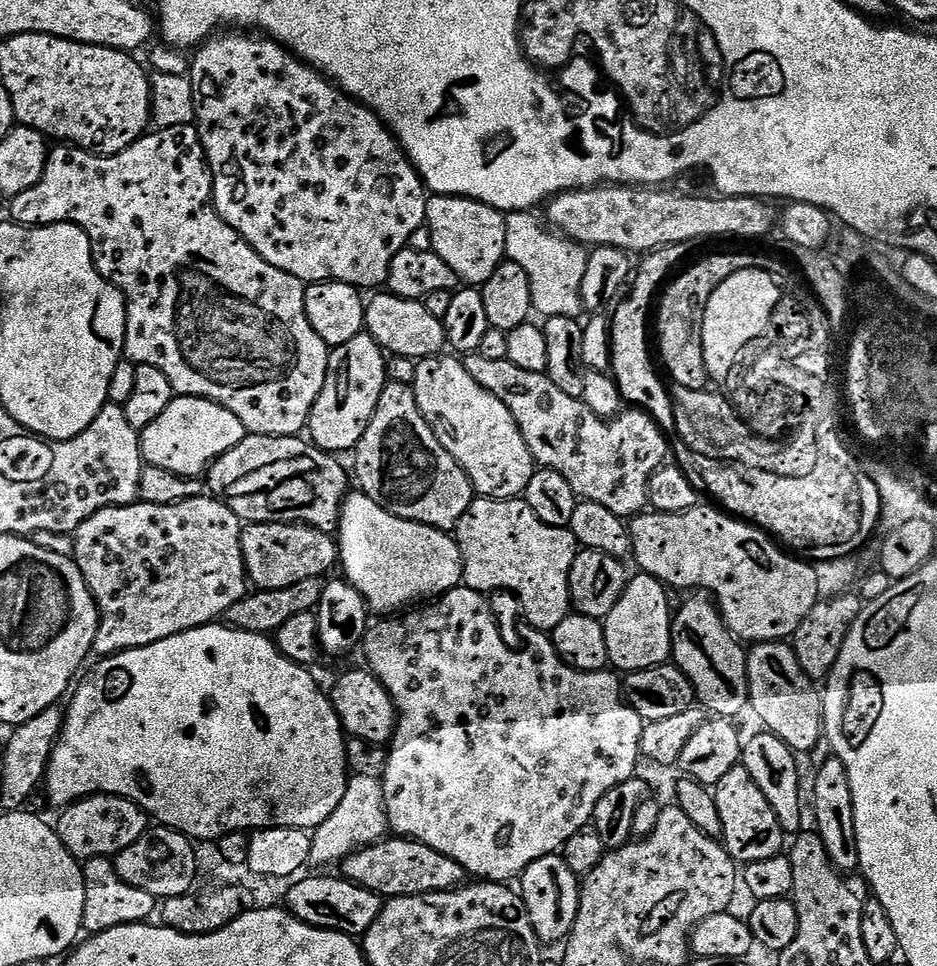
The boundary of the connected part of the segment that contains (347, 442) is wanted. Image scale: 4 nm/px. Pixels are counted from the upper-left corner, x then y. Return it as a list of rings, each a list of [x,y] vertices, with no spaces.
[[[361,334],[350,338],[350,342],[331,349],[324,389],[308,416],[306,432],[311,443],[324,452],[351,453],[362,438],[387,383],[386,353],[373,336]]]

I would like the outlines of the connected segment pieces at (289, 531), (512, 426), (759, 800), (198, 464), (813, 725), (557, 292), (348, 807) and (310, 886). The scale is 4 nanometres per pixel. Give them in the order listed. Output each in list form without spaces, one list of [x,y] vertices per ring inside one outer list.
[[[244,524],[240,533],[240,549],[244,555],[244,566],[249,581],[259,591],[282,590],[294,586],[298,582],[306,582],[306,578],[323,577],[338,564],[338,544],[329,533],[320,532],[309,524]]]
[[[437,354],[419,361],[412,389],[422,418],[426,418],[438,442],[462,466],[481,497],[494,500],[523,497],[538,465],[526,446],[522,430],[518,430],[518,422],[514,422],[514,414],[474,379],[463,359]]]
[[[737,766],[714,785],[714,795],[718,806],[718,815],[722,817],[724,831],[722,843],[732,855],[733,860],[747,866],[754,862],[762,862],[762,858],[774,858],[781,855],[780,848],[786,840],[786,834],[780,828],[774,810],[770,810],[770,802],[766,802],[762,790],[754,786],[754,778],[743,766]]]
[[[176,396],[170,402],[170,406],[166,406],[166,410],[162,410],[162,414],[158,414],[158,418],[154,418],[154,422],[150,422],[150,426],[146,426],[140,432],[140,454],[145,465],[162,466],[162,470],[170,470],[179,476],[200,478],[219,456],[234,450],[234,446],[238,446],[238,442],[242,442],[245,435],[240,419],[220,404],[197,396]]]
[[[769,642],[767,644],[757,644],[747,653],[748,658],[748,698],[750,701],[751,711],[756,711],[756,716],[761,720],[763,727],[771,732],[773,736],[777,736],[782,742],[786,742],[788,747],[797,754],[808,754],[814,745],[821,738],[824,731],[824,718],[822,715],[822,696],[818,691],[817,685],[802,670],[802,666],[798,666],[798,658],[794,654],[791,646],[784,642]]]
[[[511,212],[505,217],[505,257],[526,271],[532,284],[532,307],[538,314],[542,314],[541,317],[578,318],[584,310],[581,286],[589,251],[575,240],[569,240],[547,227],[542,228],[531,216],[533,215],[528,212]]]
[[[349,775],[346,794],[342,794],[342,802],[326,822],[322,822],[311,833],[312,849],[310,861],[317,864],[317,869],[324,870],[327,864],[339,865],[350,854],[360,852],[371,844],[379,844],[389,835],[388,815],[384,805],[384,785],[381,777]]]
[[[316,874],[320,876],[308,876],[297,879],[296,884],[288,892],[287,911],[293,916],[297,916],[304,924],[309,924],[315,928],[325,928],[331,932],[341,932],[353,938],[362,938],[370,930],[370,926],[374,926],[374,922],[378,918],[381,910],[384,909],[385,901],[378,894],[374,894],[370,890],[366,890],[362,886],[358,886],[352,880],[345,880],[339,875],[324,876],[328,874]]]

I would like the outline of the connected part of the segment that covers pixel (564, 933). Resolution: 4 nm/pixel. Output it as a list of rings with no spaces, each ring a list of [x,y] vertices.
[[[553,854],[546,858],[538,858],[538,862],[530,862],[530,866],[526,866],[526,870],[520,873],[518,883],[518,891],[524,899],[530,926],[541,945],[559,945],[567,941],[578,918],[582,880],[574,874],[574,870],[570,870],[570,866],[566,866],[563,855]]]

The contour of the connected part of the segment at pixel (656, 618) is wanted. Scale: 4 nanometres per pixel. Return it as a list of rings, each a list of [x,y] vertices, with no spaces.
[[[636,574],[629,579],[622,598],[610,610],[610,614],[603,617],[604,633],[606,634],[606,650],[608,663],[617,673],[627,674],[653,668],[659,664],[666,664],[672,660],[672,617],[673,605],[668,605],[669,589],[664,581],[647,574]]]

